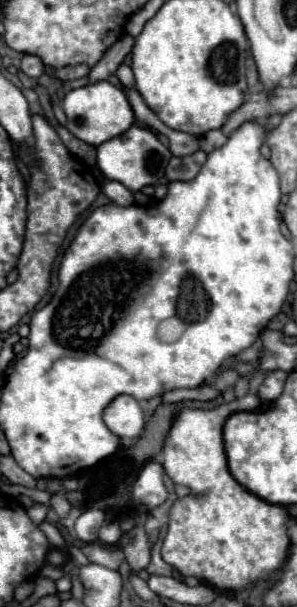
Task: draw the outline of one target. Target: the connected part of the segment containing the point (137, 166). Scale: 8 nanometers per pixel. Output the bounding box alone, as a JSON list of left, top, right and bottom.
[96,126,172,192]

